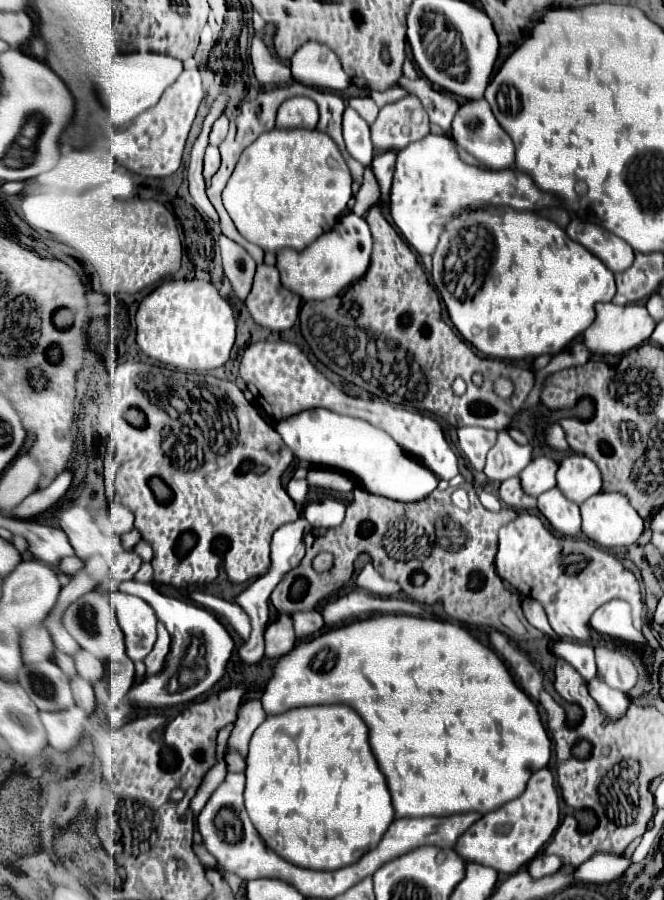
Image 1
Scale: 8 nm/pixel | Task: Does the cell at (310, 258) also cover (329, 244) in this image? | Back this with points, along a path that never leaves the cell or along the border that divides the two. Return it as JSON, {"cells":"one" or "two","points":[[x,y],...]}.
{"cells":"one","points":[[319,249]]}

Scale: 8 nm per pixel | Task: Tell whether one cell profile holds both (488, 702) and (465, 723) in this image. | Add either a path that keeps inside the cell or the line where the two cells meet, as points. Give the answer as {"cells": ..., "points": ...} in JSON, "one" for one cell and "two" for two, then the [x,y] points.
{"cells":"one","points":[[479,717]]}

